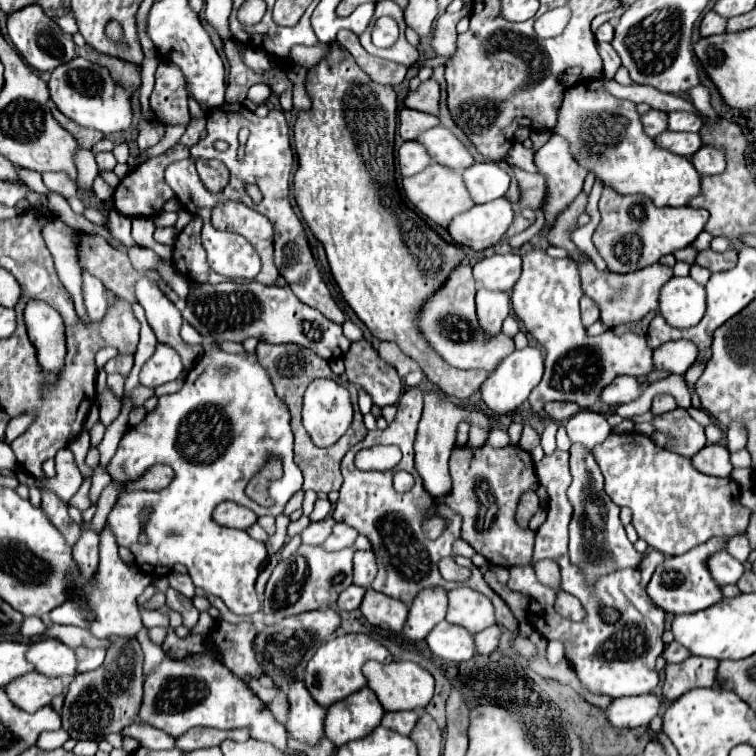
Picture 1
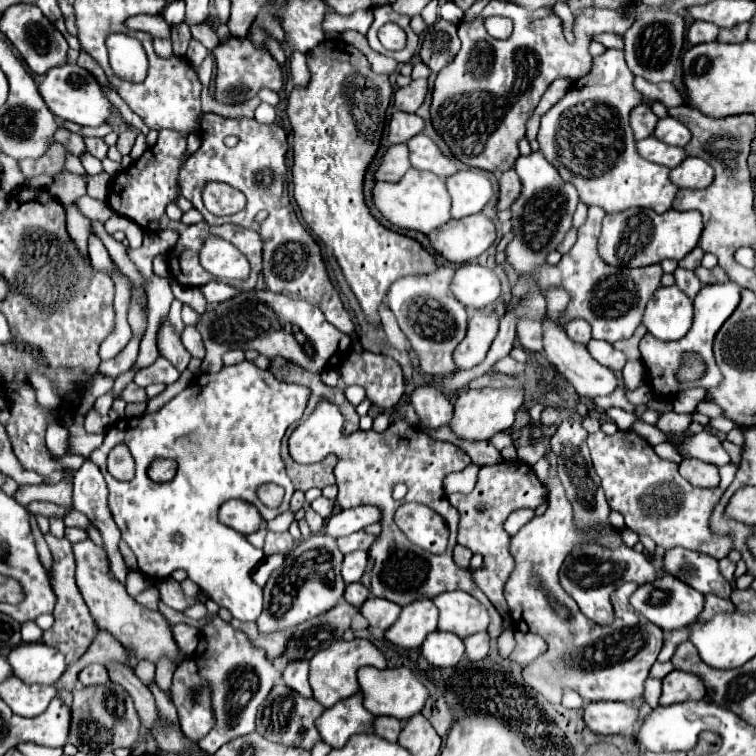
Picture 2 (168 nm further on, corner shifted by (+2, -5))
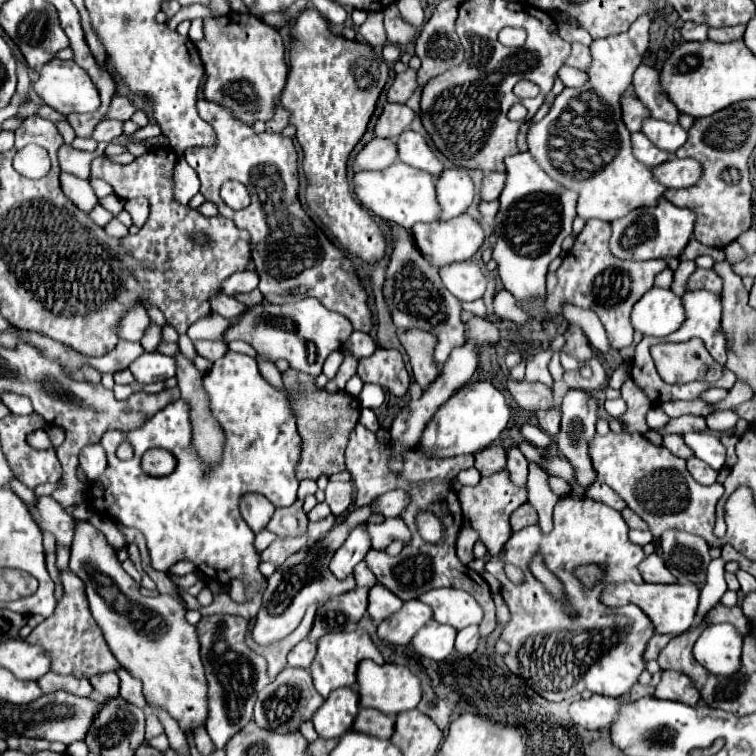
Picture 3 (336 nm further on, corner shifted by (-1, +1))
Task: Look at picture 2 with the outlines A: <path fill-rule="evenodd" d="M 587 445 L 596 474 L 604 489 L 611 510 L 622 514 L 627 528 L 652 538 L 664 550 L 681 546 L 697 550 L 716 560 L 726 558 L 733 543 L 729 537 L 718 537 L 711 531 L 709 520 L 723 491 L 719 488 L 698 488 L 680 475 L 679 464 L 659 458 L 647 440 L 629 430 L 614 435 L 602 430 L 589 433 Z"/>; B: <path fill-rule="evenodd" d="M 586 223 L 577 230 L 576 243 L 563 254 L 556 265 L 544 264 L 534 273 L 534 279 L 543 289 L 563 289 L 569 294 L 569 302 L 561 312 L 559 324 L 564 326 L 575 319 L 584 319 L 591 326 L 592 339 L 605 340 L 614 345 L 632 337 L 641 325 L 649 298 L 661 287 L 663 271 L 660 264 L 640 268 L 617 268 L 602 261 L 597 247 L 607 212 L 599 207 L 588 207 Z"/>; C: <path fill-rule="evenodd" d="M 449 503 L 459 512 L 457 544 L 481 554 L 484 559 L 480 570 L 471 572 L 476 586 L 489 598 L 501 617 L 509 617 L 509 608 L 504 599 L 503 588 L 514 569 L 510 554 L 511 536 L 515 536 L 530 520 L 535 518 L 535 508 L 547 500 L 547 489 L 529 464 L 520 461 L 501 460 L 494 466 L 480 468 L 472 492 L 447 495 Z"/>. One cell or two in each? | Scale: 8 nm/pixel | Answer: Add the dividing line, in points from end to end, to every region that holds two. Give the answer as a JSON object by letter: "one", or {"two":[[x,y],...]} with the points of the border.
{"A":"one","B":"one","C":{"two":[[533,509],[526,507],[515,509],[503,521],[503,529],[510,537]]}}

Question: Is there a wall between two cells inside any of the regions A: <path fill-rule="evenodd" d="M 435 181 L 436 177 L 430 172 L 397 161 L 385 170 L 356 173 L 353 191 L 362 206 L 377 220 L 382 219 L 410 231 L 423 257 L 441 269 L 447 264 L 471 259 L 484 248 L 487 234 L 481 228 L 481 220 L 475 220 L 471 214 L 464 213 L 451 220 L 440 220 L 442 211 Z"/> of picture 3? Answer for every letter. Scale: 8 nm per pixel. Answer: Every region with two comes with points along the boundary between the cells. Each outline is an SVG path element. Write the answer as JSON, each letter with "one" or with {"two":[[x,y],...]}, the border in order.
{"A":{"two":[[439,219],[432,222],[419,221],[411,228],[411,231]]}}

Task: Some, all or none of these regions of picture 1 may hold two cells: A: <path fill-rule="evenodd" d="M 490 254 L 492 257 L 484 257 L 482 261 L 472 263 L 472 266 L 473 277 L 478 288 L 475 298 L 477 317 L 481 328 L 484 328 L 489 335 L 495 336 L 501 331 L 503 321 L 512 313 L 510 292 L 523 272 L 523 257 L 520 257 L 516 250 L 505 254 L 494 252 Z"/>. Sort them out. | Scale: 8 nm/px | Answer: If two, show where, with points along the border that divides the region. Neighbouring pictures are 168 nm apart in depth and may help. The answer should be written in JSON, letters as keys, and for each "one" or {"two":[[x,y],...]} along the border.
{"A":{"two":[[478,289],[484,287],[496,291],[503,290],[509,293]]}}

